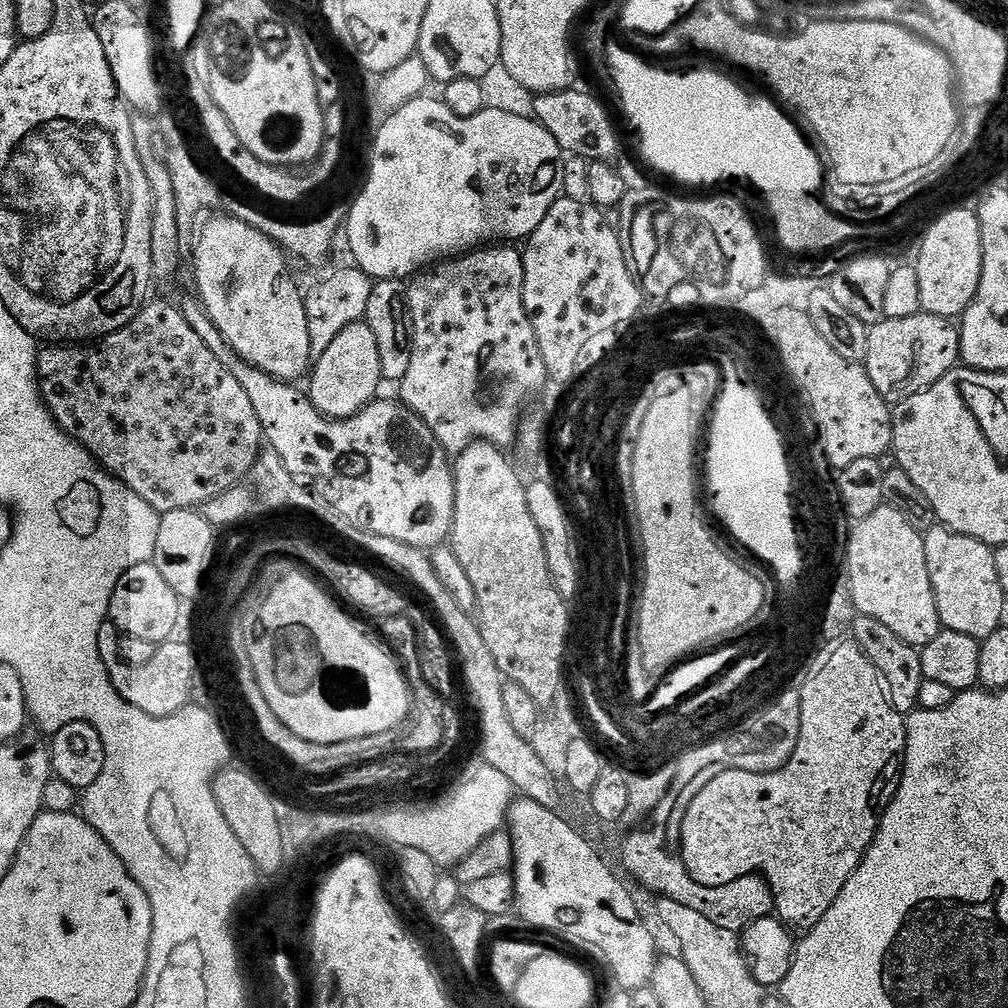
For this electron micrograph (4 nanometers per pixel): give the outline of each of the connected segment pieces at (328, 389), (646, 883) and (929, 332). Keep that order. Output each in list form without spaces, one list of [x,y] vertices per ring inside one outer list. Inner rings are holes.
[[[359,322],[346,326],[325,348],[325,353],[311,369],[311,384],[307,395],[313,406],[329,420],[345,420],[377,399],[379,392],[376,391],[382,385],[383,375],[378,338],[367,322]]]
[[[670,790],[659,802],[651,815],[651,828],[641,827],[631,829],[622,844],[622,864],[625,870],[648,891],[656,896],[668,896],[679,905],[687,906],[697,911],[702,918],[709,918],[710,922],[722,930],[728,930],[728,900],[736,900],[736,880],[725,886],[708,887],[695,882],[689,876],[689,871],[679,855],[670,854],[665,846],[668,838],[668,820],[671,821],[674,806],[677,805],[677,791]]]
[[[920,311],[914,314],[914,318],[882,319],[869,327],[863,366],[870,374],[870,382],[874,382],[874,390],[878,390],[889,405],[900,404],[906,398],[934,386],[934,382],[941,380],[960,363],[960,330],[949,317]]]

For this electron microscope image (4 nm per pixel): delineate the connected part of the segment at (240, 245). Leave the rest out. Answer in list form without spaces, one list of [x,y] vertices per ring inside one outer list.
[[[221,214],[216,216],[204,229],[200,232],[200,237],[196,240],[196,249],[192,252],[192,272],[196,275],[196,289],[195,295],[198,297],[204,309],[208,311],[208,316],[214,322],[214,326],[218,326],[218,330],[222,332],[222,338],[226,338],[226,342],[237,352],[237,354],[244,359],[247,364],[252,364],[258,370],[265,372],[272,376],[274,380],[283,380],[285,382],[295,382],[309,371],[311,360],[311,344],[310,333],[307,326],[306,306],[304,305],[305,297],[302,292],[296,289],[296,284],[292,281],[292,276],[288,273],[288,264],[286,253],[279,245],[271,238],[256,229],[254,226],[247,224],[247,222],[240,220],[238,217],[229,214]]]

